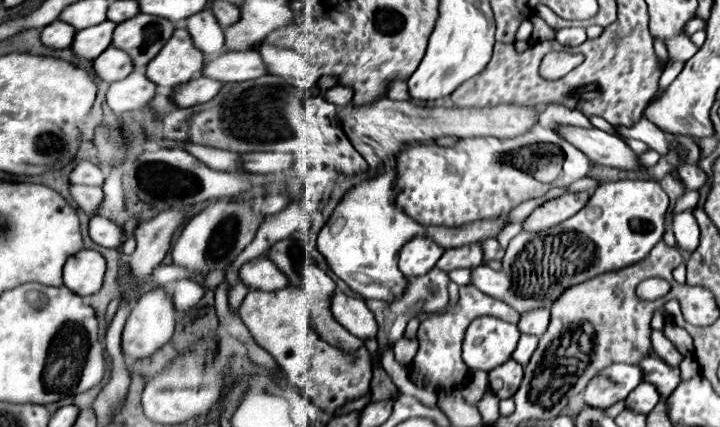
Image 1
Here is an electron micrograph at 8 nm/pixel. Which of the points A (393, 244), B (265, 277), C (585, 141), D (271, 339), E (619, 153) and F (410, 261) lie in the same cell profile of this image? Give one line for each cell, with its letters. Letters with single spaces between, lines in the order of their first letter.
A
B
C E
D
F

